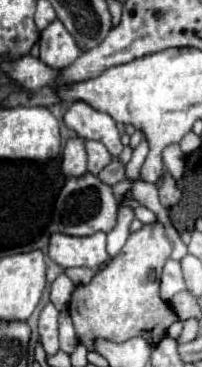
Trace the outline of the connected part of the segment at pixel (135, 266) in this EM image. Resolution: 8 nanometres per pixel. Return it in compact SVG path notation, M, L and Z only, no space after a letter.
M144 224L140 230L128 236L120 254L112 258L106 268L96 272L90 284L78 286L72 292L70 318L74 322L78 340L88 350L92 350L92 340L98 336L114 342L126 342L128 338L142 336L150 344L158 344L166 336L166 330L174 322L176 314L158 296L158 284L162 266L170 254L172 240L166 236L164 224Z

